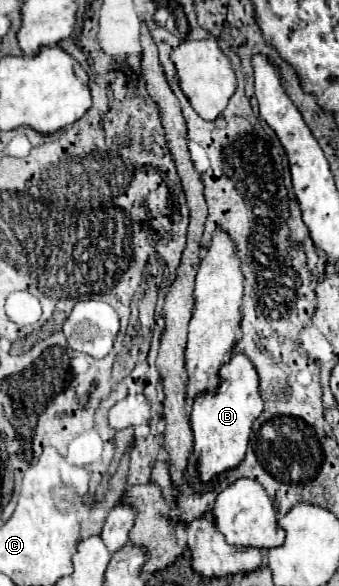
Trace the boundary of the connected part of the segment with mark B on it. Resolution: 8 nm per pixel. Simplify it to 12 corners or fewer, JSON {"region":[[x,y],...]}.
{"region":[[244,353],[192,403],[202,481],[234,469],[264,411]]}

